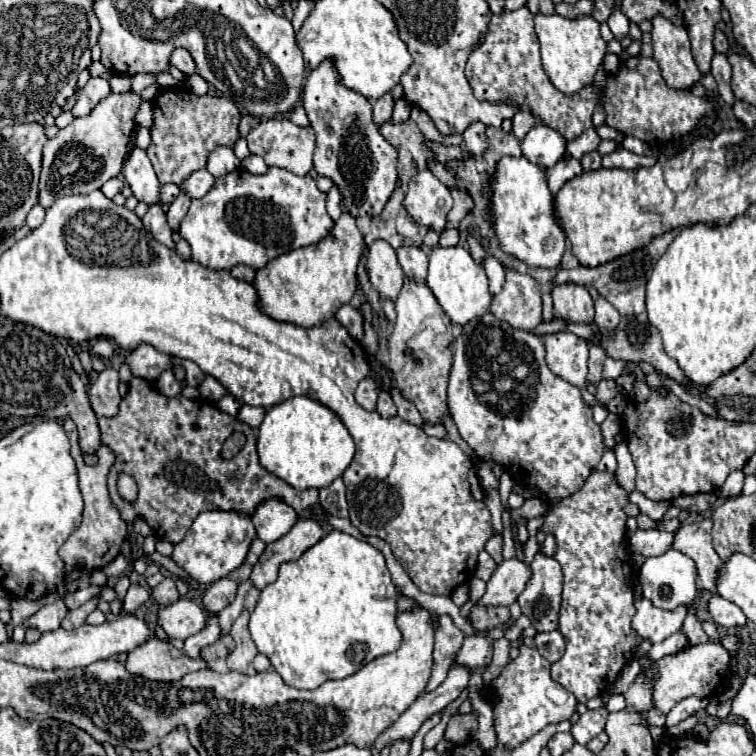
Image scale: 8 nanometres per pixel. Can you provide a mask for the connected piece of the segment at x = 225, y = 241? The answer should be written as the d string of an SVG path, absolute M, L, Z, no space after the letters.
M270 167L266 175L252 175L244 169L238 169L224 177L218 177L216 185L202 199L192 201L186 217L182 219L180 235L190 243L192 259L204 265L206 269L230 271L234 265L242 263L258 271L266 267L268 261L284 253L318 243L330 233L332 227L334 221L326 213L326 193L322 193L316 187L310 175L298 177L286 169Z

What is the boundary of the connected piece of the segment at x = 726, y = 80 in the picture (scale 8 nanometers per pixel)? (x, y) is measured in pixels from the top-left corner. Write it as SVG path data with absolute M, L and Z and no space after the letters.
M716 53L714 59L712 59L712 71L710 71L716 79L716 85L718 85L718 93L720 97L732 107L732 103L736 101L732 89L730 89L730 77L732 77L732 67L728 63L728 57L722 55L722 53Z

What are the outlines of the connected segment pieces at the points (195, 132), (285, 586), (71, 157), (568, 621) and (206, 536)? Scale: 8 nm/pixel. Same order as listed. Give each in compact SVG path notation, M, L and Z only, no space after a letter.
M188 87L162 89L154 101L154 129L152 145L148 147L150 163L162 185L176 183L182 185L186 177L198 169L206 167L208 155L220 147L234 147L238 141L238 121L240 113L236 105L224 97L198 97Z
M328 531L298 561L284 563L276 583L260 591L260 601L250 615L250 633L258 651L270 659L284 683L296 689L316 689L328 679L344 679L376 657L396 651L402 635L396 627L396 587L384 555L348 533Z
M128 91L122 95L110 93L92 109L90 115L74 119L68 127L60 129L56 137L48 139L48 143L44 145L44 161L42 161L42 175L40 175L40 205L50 207L58 197L96 191L108 179L116 177L122 171L122 163L130 151L132 133L136 129L136 113L140 109L140 103L142 103L142 97L134 91Z
M592 469L590 477L574 495L560 499L550 513L544 517L542 531L552 533L556 539L554 559L562 567L564 587L562 587L562 607L558 631L566 639L566 653L560 661L552 663L552 677L562 687L566 687L580 703L586 703L592 697L602 695L608 685L614 683L622 667L632 659L634 647L640 643L640 637L632 629L634 617L634 593L628 567L632 567L632 557L626 547L626 519L624 507L628 505L628 493L618 485L616 475L610 471Z
M206 511L194 519L186 537L174 545L172 559L186 573L190 573L192 579L208 585L208 583L214 583L226 577L236 567L242 565L254 537L256 537L256 531L248 515L242 515L236 511L230 511L230 513L228 511Z

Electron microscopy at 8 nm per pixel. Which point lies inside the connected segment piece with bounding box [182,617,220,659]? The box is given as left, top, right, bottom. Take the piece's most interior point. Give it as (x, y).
(193, 645)

